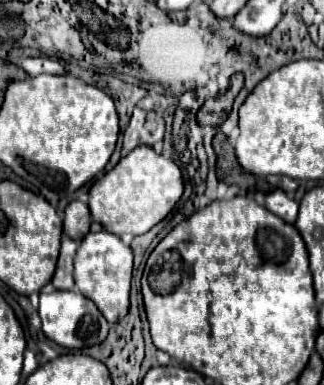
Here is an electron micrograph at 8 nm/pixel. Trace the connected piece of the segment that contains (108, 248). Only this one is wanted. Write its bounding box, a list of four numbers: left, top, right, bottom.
[75,232,133,324]

